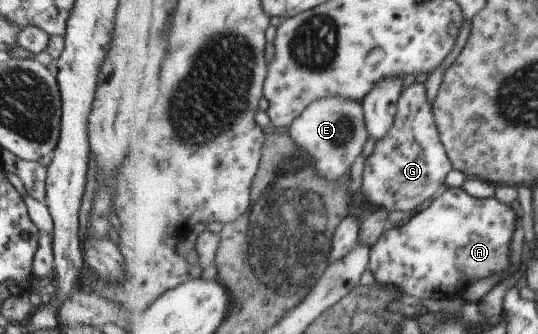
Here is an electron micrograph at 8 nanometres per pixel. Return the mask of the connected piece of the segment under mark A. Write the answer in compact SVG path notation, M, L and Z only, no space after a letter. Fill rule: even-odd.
M463 186L451 187L407 223L389 228L381 236L370 250L369 270L377 282L395 285L412 300L439 300L441 282L443 298L457 298L457 294L465 292L475 280L495 276L511 268L511 238L517 228L517 210L516 204L503 204L495 197L475 198Z

